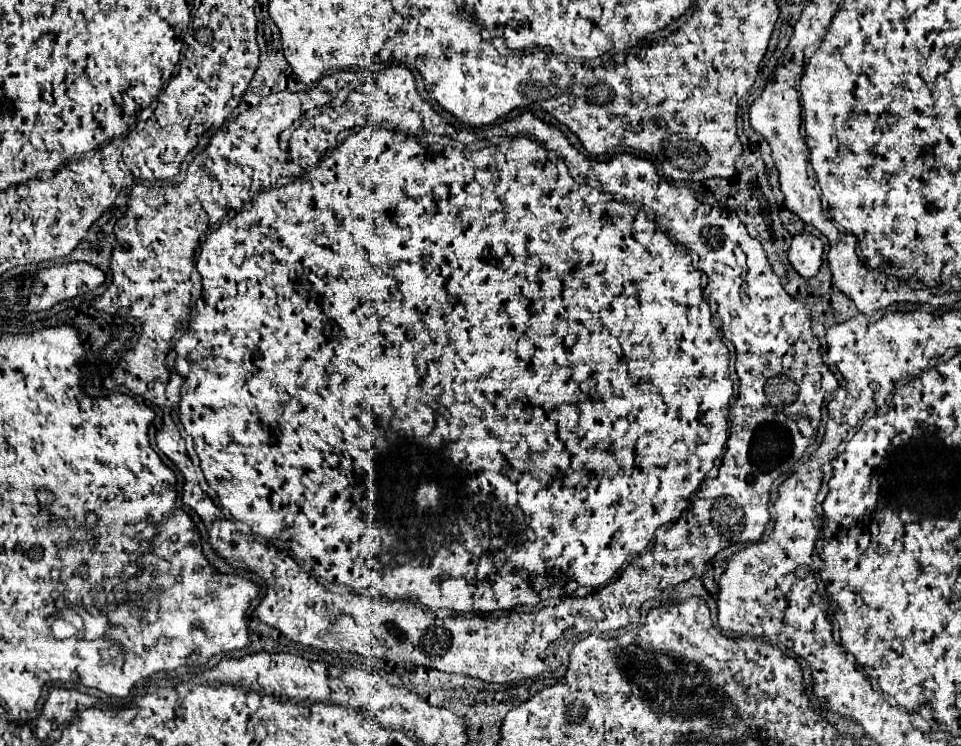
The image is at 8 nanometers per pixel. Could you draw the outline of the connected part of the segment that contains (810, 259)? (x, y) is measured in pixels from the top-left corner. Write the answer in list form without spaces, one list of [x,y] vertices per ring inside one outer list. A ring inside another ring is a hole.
[[[794,235],[792,245],[788,251],[790,265],[802,277],[814,277],[822,265],[822,251],[824,243],[814,235]]]

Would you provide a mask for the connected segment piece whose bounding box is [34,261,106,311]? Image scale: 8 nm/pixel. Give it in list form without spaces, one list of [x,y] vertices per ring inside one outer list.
[[[84,261],[68,263],[68,265],[54,265],[41,269],[36,275],[44,283],[44,293],[34,299],[34,307],[38,309],[50,309],[52,305],[72,299],[86,289],[96,289],[100,283],[104,283],[104,273]]]

